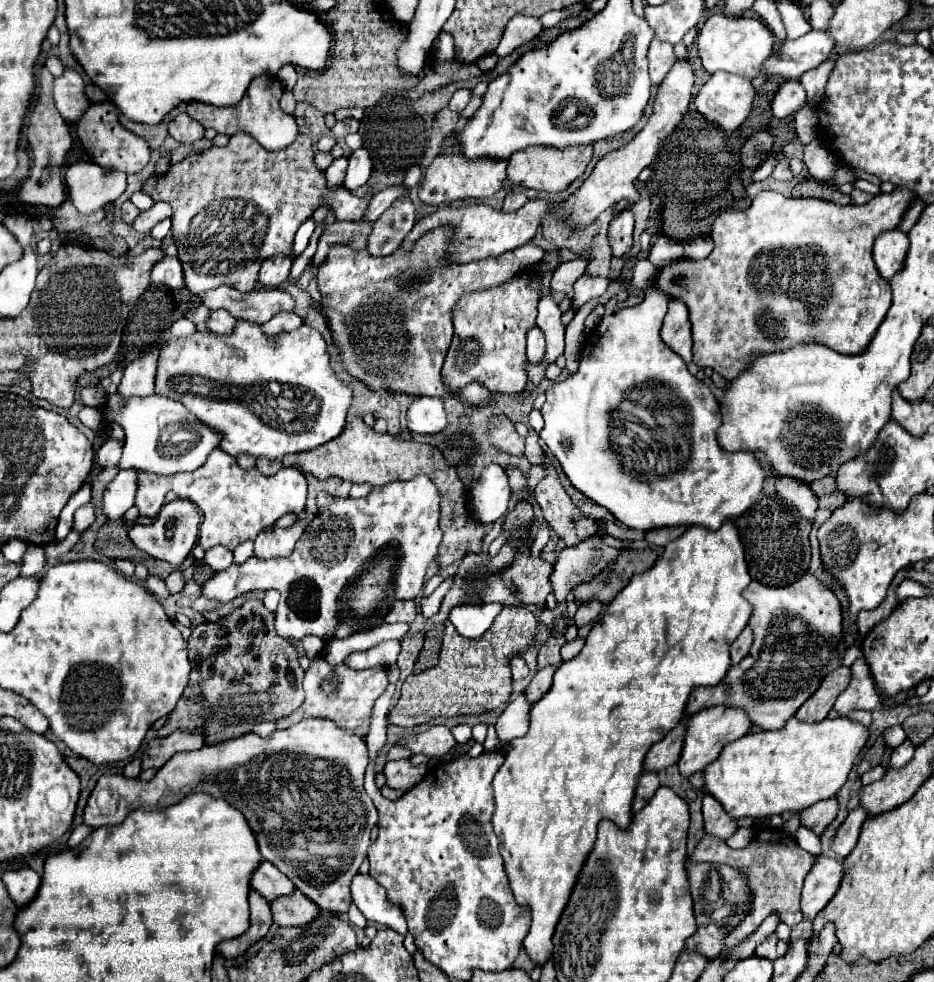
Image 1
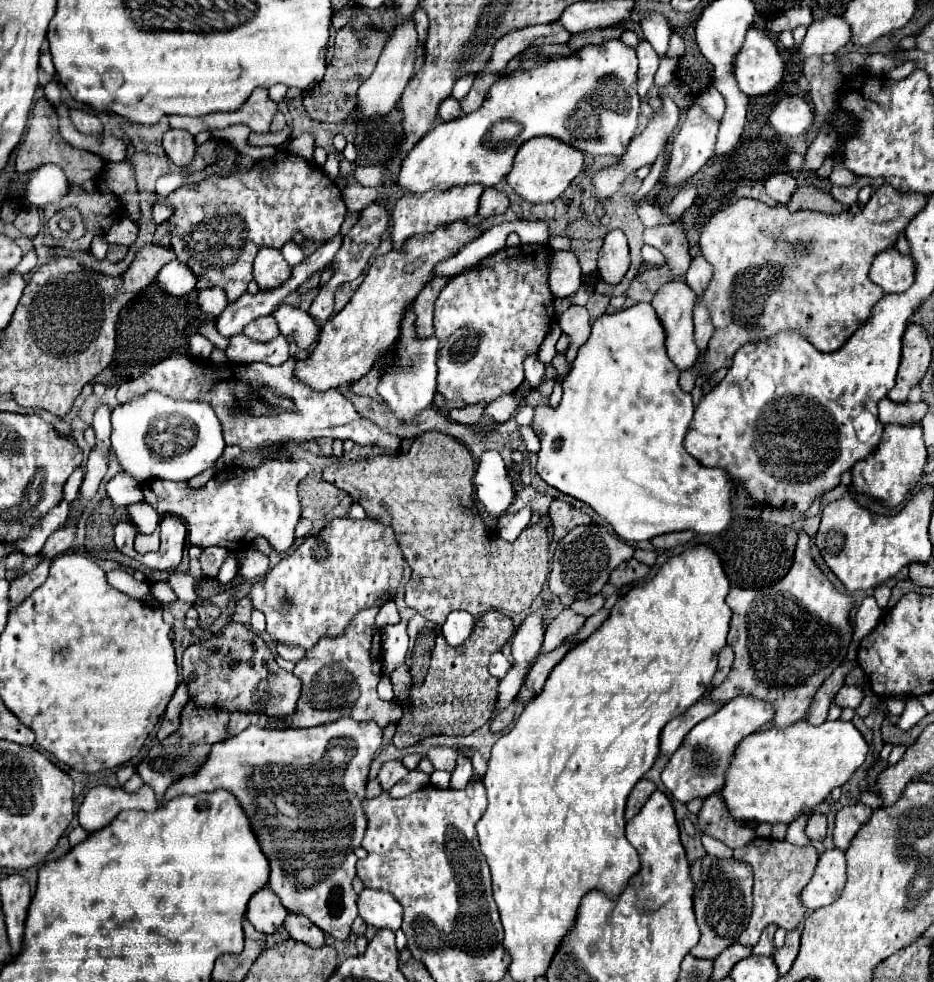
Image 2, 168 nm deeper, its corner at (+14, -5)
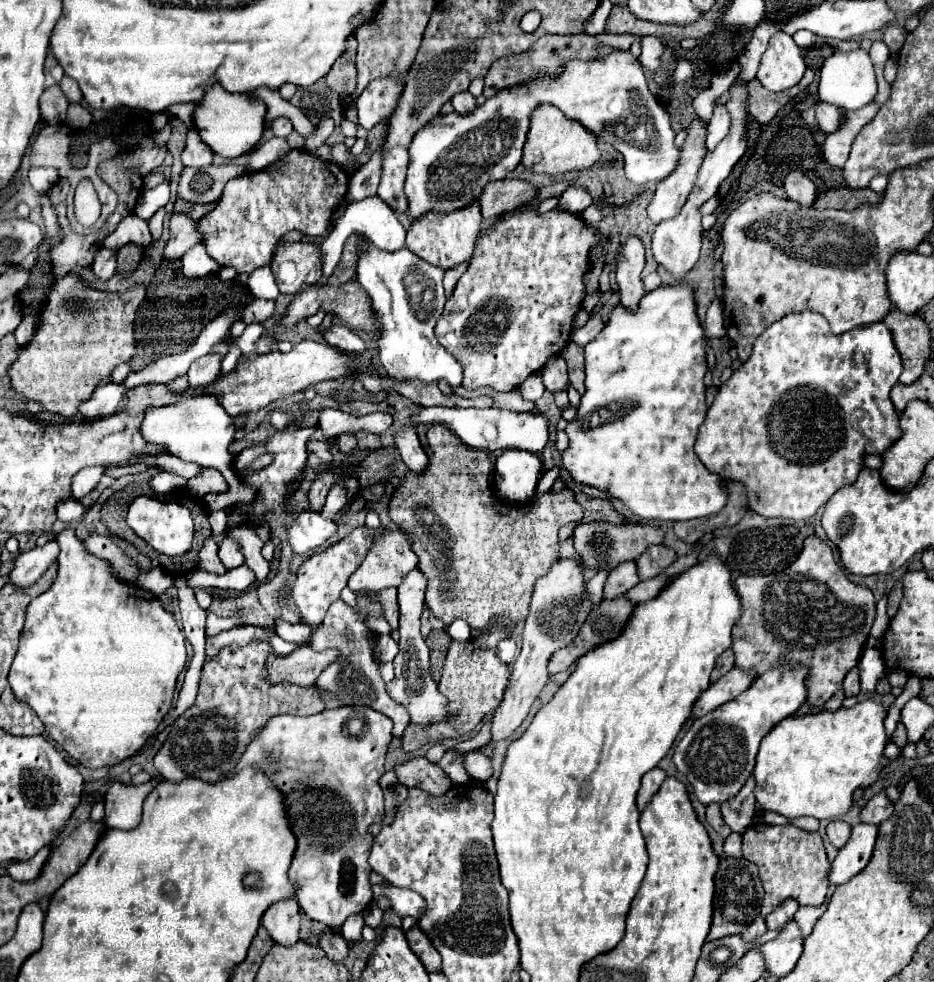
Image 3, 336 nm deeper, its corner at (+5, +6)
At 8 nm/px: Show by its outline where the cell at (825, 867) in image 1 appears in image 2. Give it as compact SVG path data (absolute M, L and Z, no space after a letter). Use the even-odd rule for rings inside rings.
M840 849L824 851L818 859L814 877L800 893L802 907L808 913L812 913L818 907L830 905L832 901L838 899L840 891L844 889L844 883L846 883L844 851L840 851Z

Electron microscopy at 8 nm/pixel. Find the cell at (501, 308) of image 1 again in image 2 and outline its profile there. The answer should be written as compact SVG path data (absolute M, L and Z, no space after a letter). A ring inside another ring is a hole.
M520 245L498 251L492 259L484 259L478 267L454 275L436 299L434 329L440 339L438 351L438 391L450 401L494 401L506 393L514 393L524 383L522 361L524 355L536 353L544 335L550 329L554 307L548 289L548 247Z

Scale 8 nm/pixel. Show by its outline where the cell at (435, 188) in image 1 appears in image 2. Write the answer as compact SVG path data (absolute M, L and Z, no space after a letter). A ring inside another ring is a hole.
M472 183L472 185L464 185L464 187L450 187L450 189L440 189L434 187L422 195L418 193L404 193L392 213L392 241L394 241L394 249L400 249L402 243L416 235L416 233L430 233L434 231L434 227L438 225L446 225L452 223L456 219L468 219L472 215L476 215L478 211L478 203L480 203L480 195L484 191L484 185L480 183Z

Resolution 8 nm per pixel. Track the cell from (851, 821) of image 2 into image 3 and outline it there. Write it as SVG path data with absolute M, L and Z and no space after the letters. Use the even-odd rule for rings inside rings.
M885 792L875 794L861 812L861 822L865 824L881 824L893 812L893 802L887 798Z

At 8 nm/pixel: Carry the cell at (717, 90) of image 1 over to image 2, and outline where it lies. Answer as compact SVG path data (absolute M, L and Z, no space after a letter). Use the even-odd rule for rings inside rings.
M692 103L686 111L686 119L680 127L680 131L674 135L674 143L672 143L672 155L670 155L670 163L664 175L666 185L680 185L684 183L690 175L694 175L710 157L714 157L716 153L716 133L718 133L720 121L716 121L714 117L710 117L708 113L704 113L704 109L698 103Z

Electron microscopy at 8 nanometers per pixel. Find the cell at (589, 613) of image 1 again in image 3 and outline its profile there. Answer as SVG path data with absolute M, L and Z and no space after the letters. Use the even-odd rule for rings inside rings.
M631 560L631 562L625 562L625 564L619 564L611 570L607 582L605 582L605 592L603 592L603 598L617 598L619 594L625 594L629 592L635 584L639 582L639 576L637 576L637 564Z

